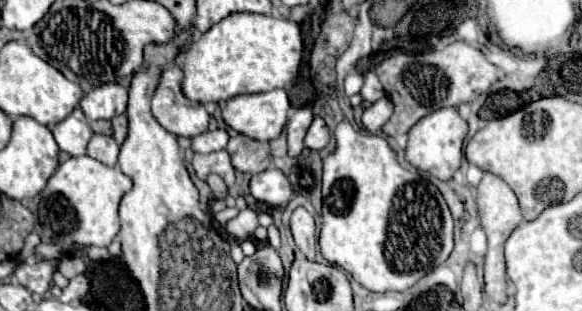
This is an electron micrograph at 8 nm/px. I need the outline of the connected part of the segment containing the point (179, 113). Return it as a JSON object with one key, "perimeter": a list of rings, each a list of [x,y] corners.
{"perimeter":[[[177,65],[161,69],[159,85],[151,101],[151,111],[159,125],[169,133],[177,137],[195,137],[207,131],[209,113],[201,103],[197,105],[181,93],[181,77],[183,71]]]}

